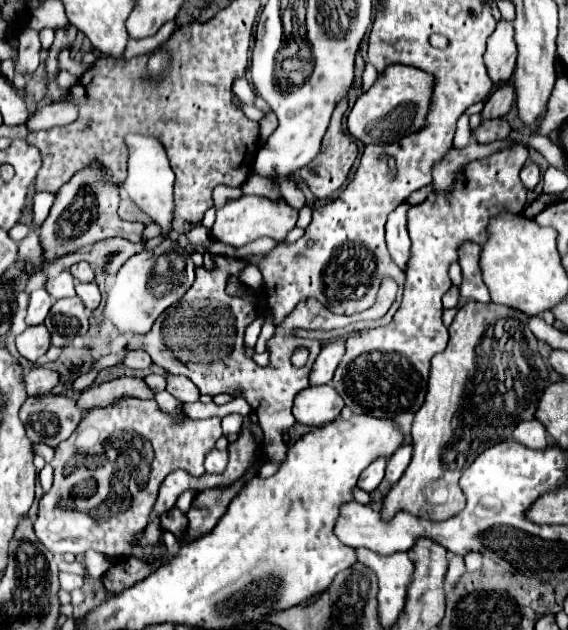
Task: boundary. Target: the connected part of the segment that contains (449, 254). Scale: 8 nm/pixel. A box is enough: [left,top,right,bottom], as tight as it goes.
[332,145,528,419]

